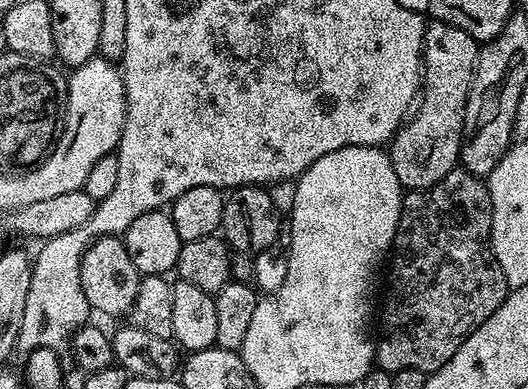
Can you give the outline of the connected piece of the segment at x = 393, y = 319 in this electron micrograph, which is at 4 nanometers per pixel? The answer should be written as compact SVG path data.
M456 169L450 171L437 185L433 185L427 191L407 191L403 197L403 208L399 214L399 224L395 230L393 250L389 255L389 267L391 263L391 288L387 295L391 300L383 311L383 336L378 336L375 345L375 361L378 370L396 372L405 369L417 369L426 373L441 369L457 349L471 336L471 332L477 330L486 319L498 307L506 301L509 288L505 281L505 273L501 273L501 265L497 265L495 254L491 252L491 198L486 182L480 176L470 175L468 171Z

